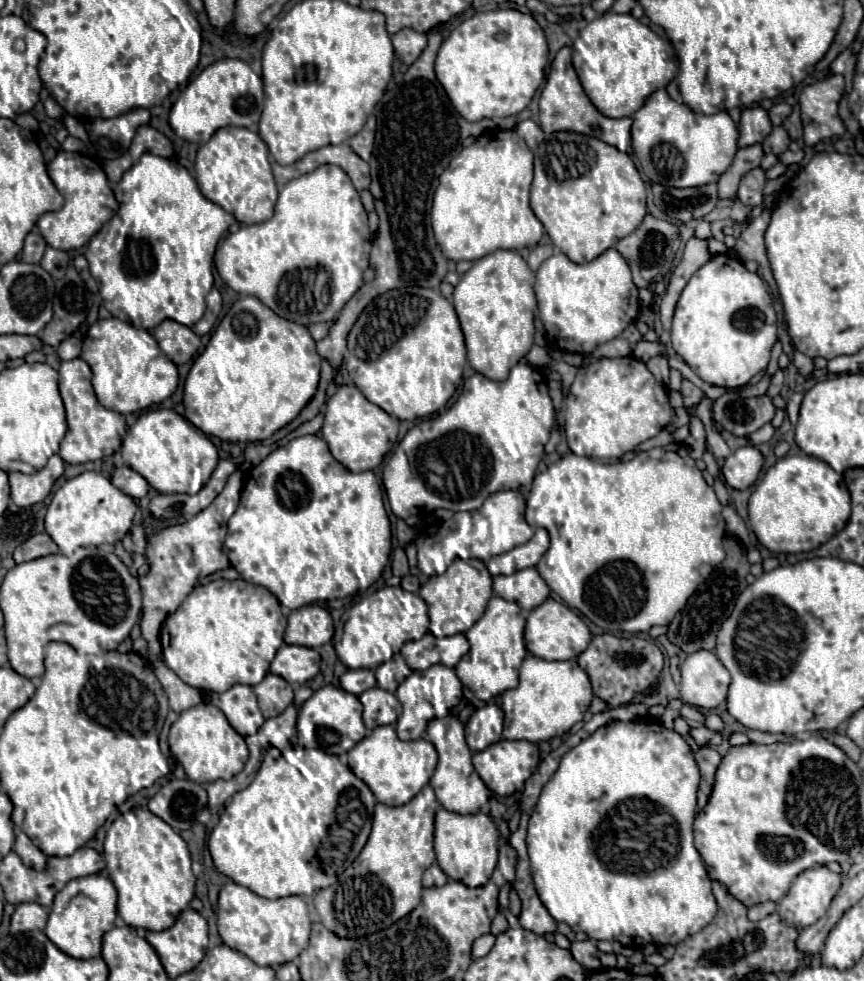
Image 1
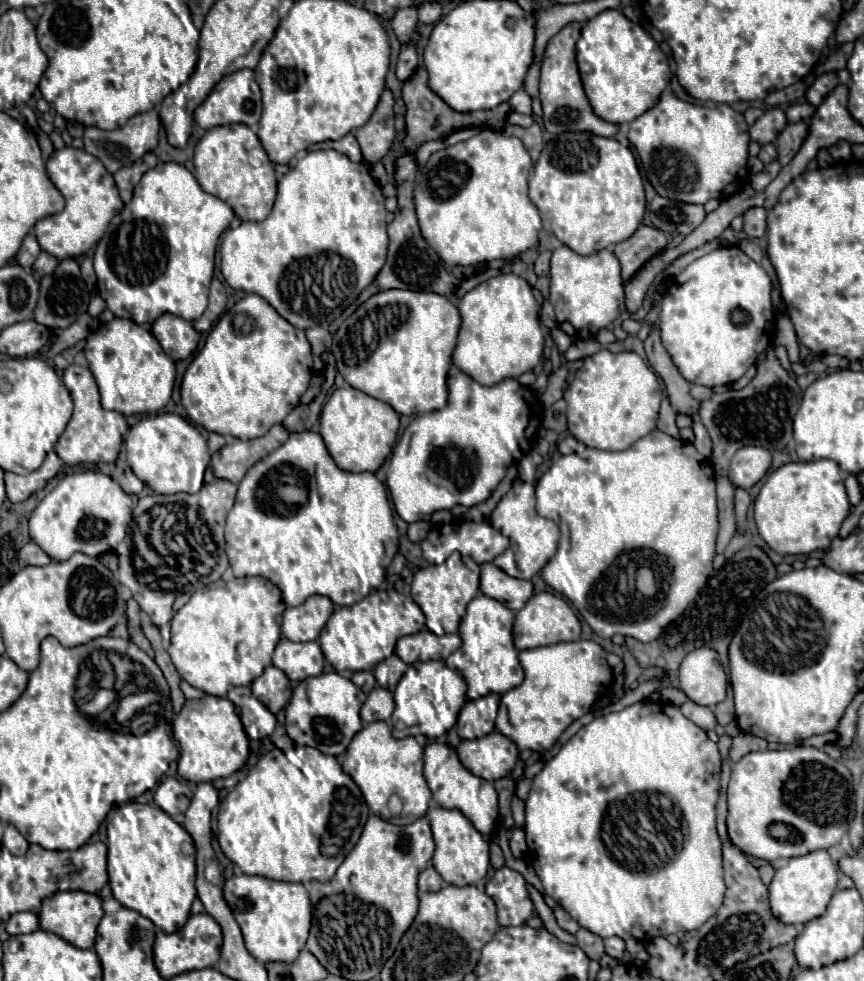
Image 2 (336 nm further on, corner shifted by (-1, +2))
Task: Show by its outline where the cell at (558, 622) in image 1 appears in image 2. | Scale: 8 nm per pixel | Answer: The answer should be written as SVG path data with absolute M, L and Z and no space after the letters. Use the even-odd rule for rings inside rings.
M551 592L533 594L531 600L515 614L513 638L515 638L517 650L549 646L549 644L557 644L557 642L571 642L571 640L579 640L579 636L581 636L581 624L577 620L575 612L569 608L569 604L563 598L559 598Z

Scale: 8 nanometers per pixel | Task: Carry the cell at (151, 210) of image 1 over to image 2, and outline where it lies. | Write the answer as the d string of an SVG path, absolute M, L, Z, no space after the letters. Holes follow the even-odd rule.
M163 162L147 170L137 184L131 202L111 220L107 234L99 240L93 256L97 280L103 282L101 296L107 308L117 318L131 318L137 324L157 320L161 314L171 312L185 320L197 320L207 308L209 284L213 278L215 250L219 236L229 228L235 218L231 206L213 194L207 194L197 184L195 176L181 164Z

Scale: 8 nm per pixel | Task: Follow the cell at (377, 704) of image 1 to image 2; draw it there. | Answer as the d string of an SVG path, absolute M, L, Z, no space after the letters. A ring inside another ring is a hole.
M375 688L361 708L361 720L363 720L363 724L387 720L391 716L393 708L395 708L393 694L387 688Z

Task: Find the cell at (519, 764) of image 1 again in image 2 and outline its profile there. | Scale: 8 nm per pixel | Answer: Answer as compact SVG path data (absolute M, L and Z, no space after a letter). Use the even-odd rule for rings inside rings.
M491 732L477 740L461 740L457 746L461 764L483 780L499 780L511 772L519 750L501 732Z

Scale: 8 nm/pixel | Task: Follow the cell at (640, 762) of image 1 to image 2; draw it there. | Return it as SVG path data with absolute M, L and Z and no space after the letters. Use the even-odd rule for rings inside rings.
M637 702L619 712L609 712L587 726L583 726L533 778L529 798L525 800L525 834L529 846L529 864L543 882L545 894L549 894L557 904L561 904L583 928L591 930L601 938L619 936L623 940L637 938L641 942L655 936L669 936L695 930L703 926L721 906L725 896L723 868L721 868L721 840L715 828L715 806L719 800L721 778L721 754L715 742L711 742L697 724L681 714L673 704L665 708L657 702Z

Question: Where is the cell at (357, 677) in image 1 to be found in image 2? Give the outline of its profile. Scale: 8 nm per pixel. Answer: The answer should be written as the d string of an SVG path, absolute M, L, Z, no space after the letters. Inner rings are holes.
M353 672L353 674L351 674L351 680L353 680L365 694L369 694L369 692L377 686L373 672Z

